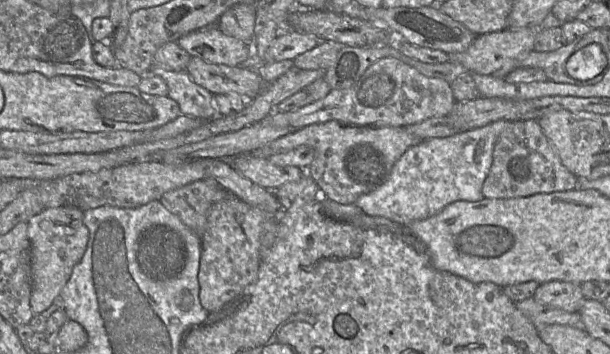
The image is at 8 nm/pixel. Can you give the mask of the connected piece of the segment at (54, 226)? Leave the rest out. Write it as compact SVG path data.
M57 207L45 209L27 222L31 244L30 307L33 316L40 315L59 298L73 268L82 259L89 241L89 230L83 218L84 212L76 207Z

